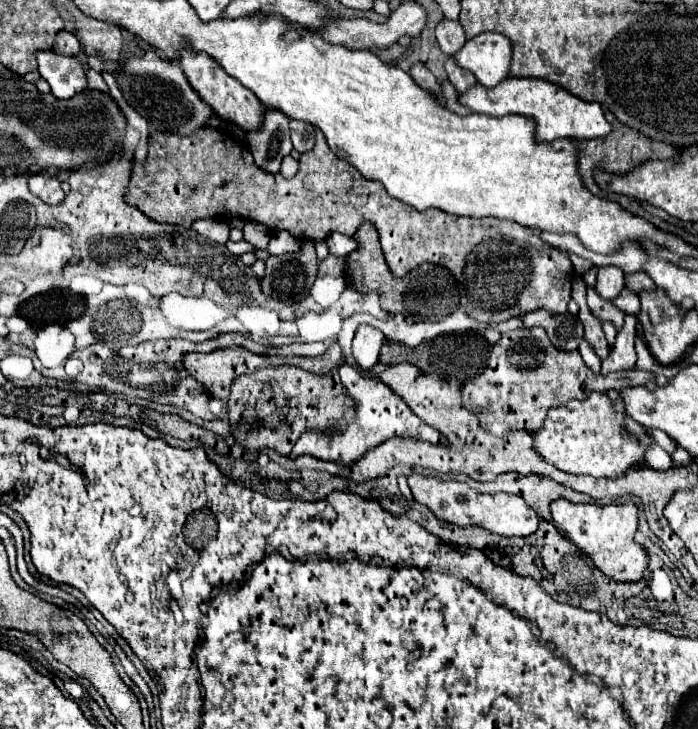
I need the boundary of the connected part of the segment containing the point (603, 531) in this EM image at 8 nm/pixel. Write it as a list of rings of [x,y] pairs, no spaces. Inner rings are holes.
[[[556,499],[550,505],[554,525],[558,533],[574,543],[582,553],[586,553],[604,575],[614,581],[640,581],[648,563],[646,551],[642,545],[634,541],[636,527],[638,527],[638,507],[634,503],[624,505],[582,505],[572,503],[568,499]]]

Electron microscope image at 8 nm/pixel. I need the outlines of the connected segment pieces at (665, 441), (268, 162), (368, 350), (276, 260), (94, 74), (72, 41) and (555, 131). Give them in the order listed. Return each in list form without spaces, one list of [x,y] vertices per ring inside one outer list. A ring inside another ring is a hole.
[[[646,428],[646,433],[653,437],[655,443],[661,446],[669,454],[672,454],[676,449],[676,442],[665,432],[658,429]]]
[[[266,109],[260,129],[248,133],[248,149],[260,169],[278,173],[280,161],[292,151],[288,117],[276,109]]]
[[[370,325],[358,327],[354,341],[352,341],[352,355],[364,371],[370,371],[378,363],[378,353],[380,353],[384,339],[386,339],[384,333]]]
[[[306,239],[300,251],[288,257],[268,257],[266,275],[262,277],[262,291],[286,305],[300,303],[308,297],[312,283],[318,277],[318,259],[314,241]]]
[[[88,69],[88,71],[86,71],[86,77],[88,77],[88,87],[90,87],[90,89],[108,91],[108,85],[104,83],[104,79],[102,79],[102,75],[100,75],[98,71],[94,71],[94,69]]]
[[[58,31],[56,39],[54,39],[54,47],[52,51],[58,55],[66,55],[66,57],[76,57],[80,53],[80,41],[76,39],[74,33],[70,31]]]
[[[504,79],[496,87],[488,89],[484,85],[474,85],[466,93],[460,95],[460,103],[470,107],[474,113],[484,113],[490,117],[502,117],[508,113],[534,117],[538,123],[536,139],[552,143],[556,139],[564,137],[576,137],[576,139],[596,139],[606,137],[612,133],[612,125],[606,121],[602,105],[600,103],[588,103],[564,87],[550,83],[546,79]]]

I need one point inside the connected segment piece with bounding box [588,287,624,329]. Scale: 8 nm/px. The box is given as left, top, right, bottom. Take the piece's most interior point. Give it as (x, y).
(604, 311)

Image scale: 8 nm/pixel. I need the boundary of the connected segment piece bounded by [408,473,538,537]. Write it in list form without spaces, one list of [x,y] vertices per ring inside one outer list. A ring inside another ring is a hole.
[[[422,475],[408,477],[408,485],[412,489],[412,495],[418,503],[428,507],[440,521],[452,523],[456,527],[482,527],[494,535],[502,537],[528,537],[538,529],[538,515],[524,503],[524,499],[508,493],[492,493],[482,495],[474,489],[470,489],[466,483],[456,481],[436,481]]]

